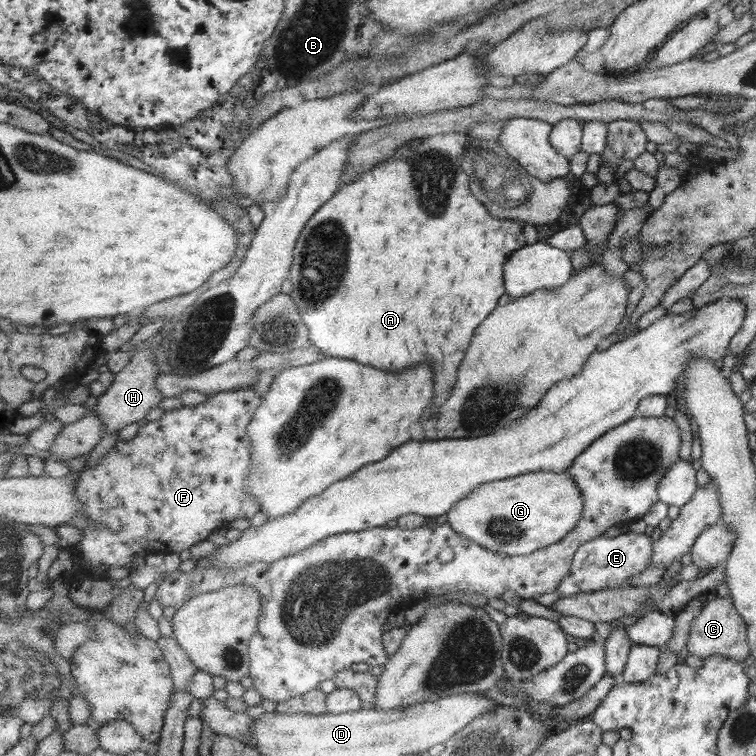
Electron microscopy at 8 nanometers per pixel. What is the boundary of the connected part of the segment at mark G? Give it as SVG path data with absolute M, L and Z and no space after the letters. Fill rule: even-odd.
M569 471L562 474L554 472L532 472L510 479L500 479L484 483L460 500L447 515L453 528L476 541L478 544L500 553L512 556L531 555L532 553L556 544L570 536L582 520L586 502L582 498L582 488Z

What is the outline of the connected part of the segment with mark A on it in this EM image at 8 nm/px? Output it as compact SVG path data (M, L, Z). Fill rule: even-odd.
M468 131L438 133L406 143L402 149L398 149L398 153L394 157L388 161L382 161L380 165L376 165L376 168L364 173L361 180L345 184L306 226L298 241L295 253L294 282L296 282L296 292L294 292L294 299L298 301L300 311L304 312L304 321L312 329L312 344L318 345L326 353L326 356L352 358L352 360L360 360L364 364L374 364L374 366L378 362L378 368L394 368L388 372L402 372L402 368L412 368L418 362L432 360L438 368L436 370L438 372L438 400L436 400L436 404L444 404L450 398L454 384L458 380L460 364L464 362L466 352L469 351L478 328L500 306L500 298L508 293L506 264L514 252L540 242L540 230L538 230L537 224L522 219L512 220L494 216L488 205L476 198L472 187L473 178L462 165L472 138Z

